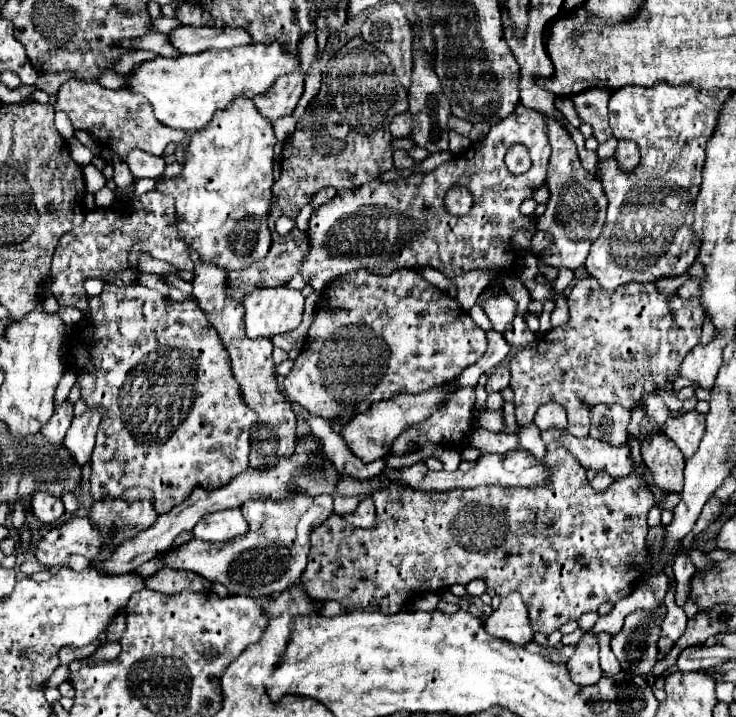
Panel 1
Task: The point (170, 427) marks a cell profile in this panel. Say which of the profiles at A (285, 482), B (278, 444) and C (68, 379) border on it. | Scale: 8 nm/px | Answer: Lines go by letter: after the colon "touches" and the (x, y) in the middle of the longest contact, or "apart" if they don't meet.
A: touches (204, 488)
B: touches (233, 375)
C: touches (73, 371)

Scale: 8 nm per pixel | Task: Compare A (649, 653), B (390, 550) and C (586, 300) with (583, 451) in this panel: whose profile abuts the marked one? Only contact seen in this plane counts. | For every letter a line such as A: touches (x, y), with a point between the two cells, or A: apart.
A: apart
B: touches (569, 453)
C: touches (576, 435)

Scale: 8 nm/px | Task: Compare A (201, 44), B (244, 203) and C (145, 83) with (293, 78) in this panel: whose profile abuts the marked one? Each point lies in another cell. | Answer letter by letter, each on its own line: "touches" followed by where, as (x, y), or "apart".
A: apart
B: touches (261, 112)
C: touches (274, 80)

